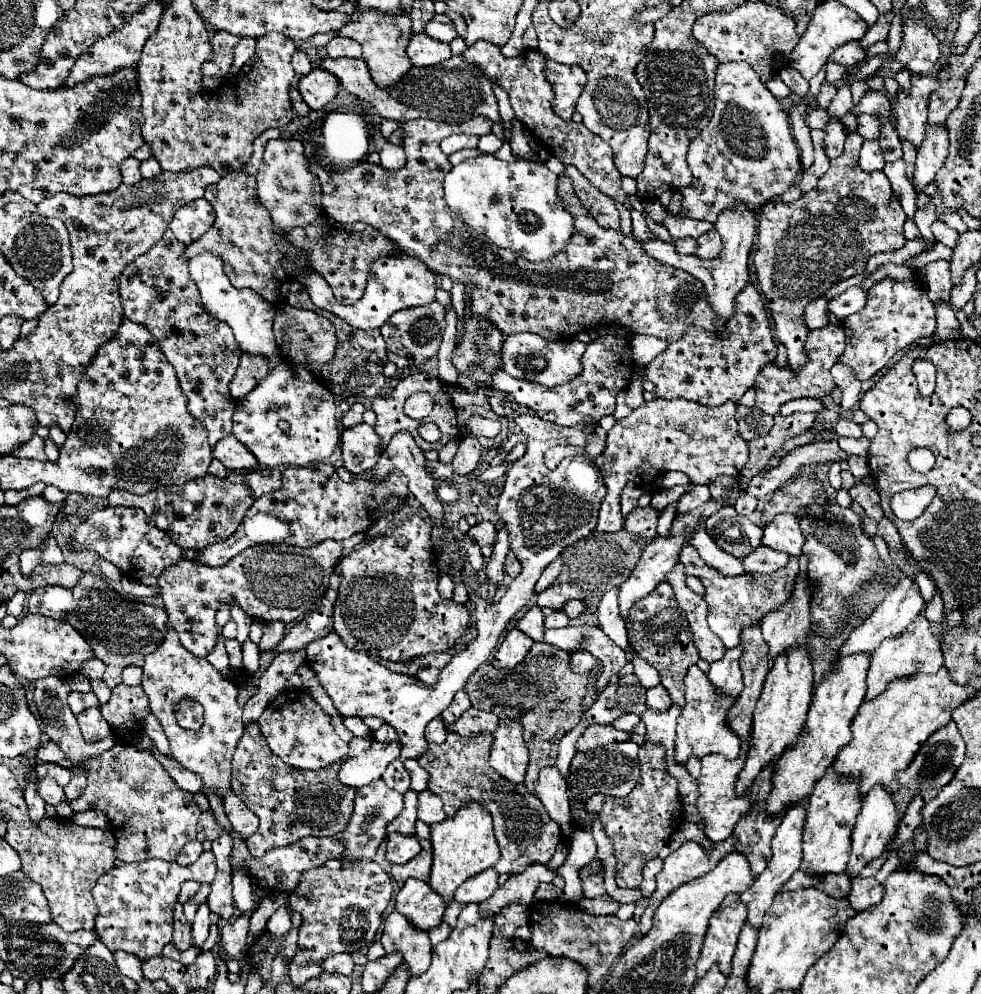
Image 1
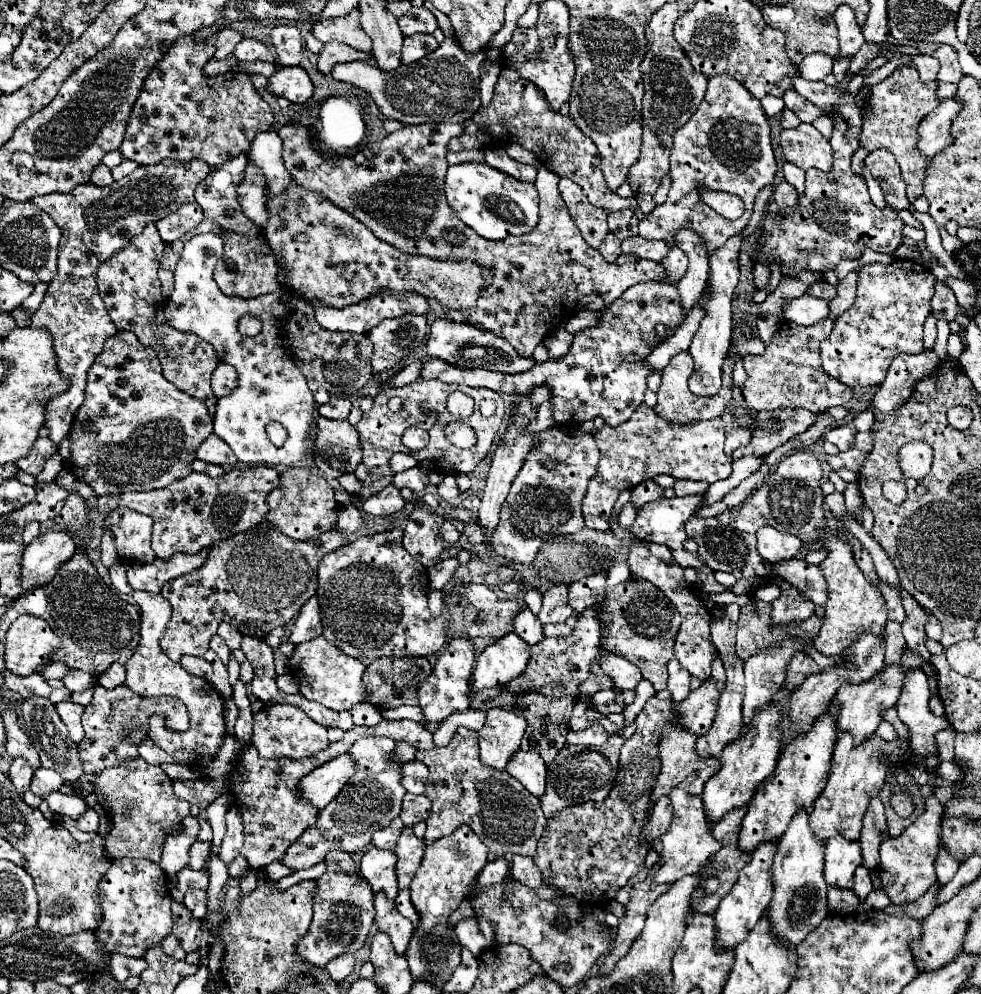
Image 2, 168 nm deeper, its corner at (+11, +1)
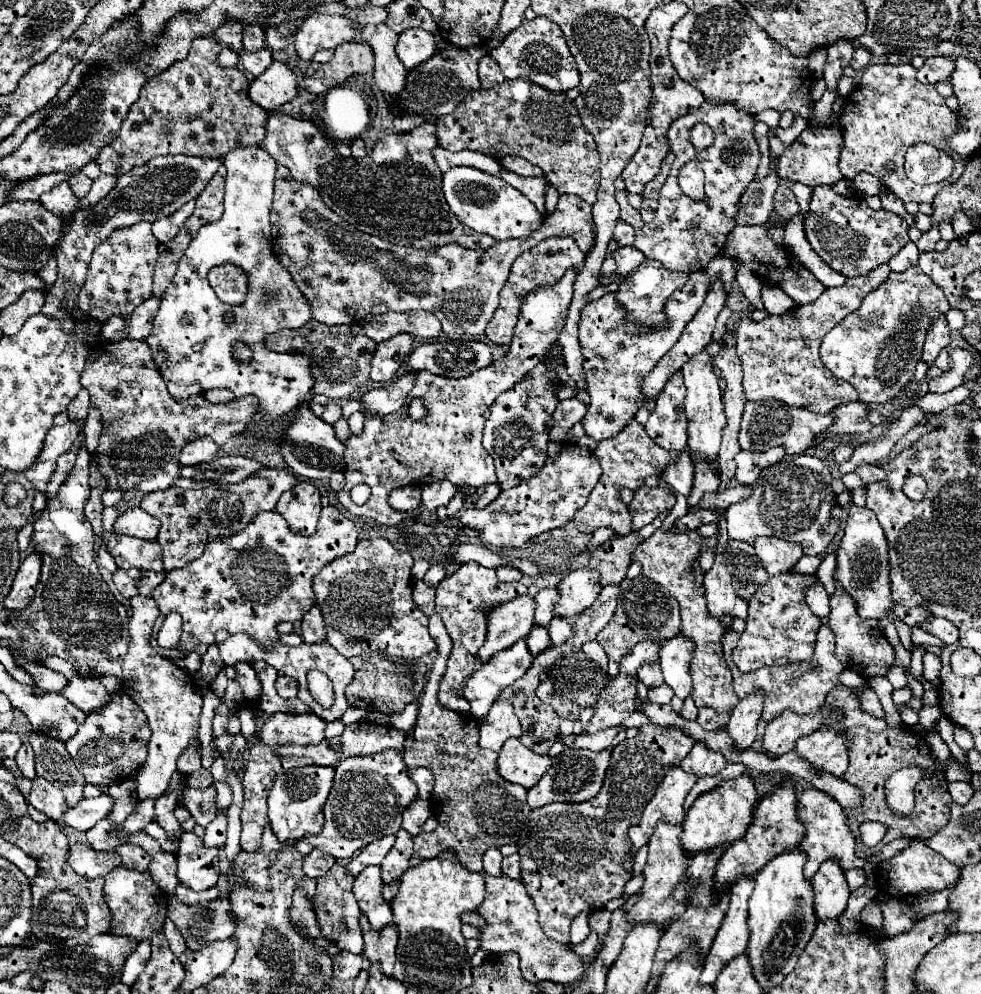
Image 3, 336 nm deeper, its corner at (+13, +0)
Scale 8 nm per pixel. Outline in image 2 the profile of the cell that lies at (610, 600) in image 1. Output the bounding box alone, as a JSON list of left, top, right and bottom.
[607,563,631,593]

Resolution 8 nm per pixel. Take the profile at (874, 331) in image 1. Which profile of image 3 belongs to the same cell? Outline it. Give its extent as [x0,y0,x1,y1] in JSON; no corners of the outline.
[821,266,949,402]

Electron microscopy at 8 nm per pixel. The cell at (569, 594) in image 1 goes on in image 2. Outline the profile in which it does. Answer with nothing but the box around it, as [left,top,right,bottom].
[569,571,607,611]

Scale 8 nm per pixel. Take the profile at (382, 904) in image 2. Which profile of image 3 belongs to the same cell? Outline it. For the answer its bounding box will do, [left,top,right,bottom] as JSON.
[361,918,397,978]

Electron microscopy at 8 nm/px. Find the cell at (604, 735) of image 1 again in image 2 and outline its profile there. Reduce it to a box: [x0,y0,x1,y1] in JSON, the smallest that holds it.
[567,725,607,747]

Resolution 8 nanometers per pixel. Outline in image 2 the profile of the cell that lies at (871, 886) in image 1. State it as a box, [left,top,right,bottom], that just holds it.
[853,865,873,901]

